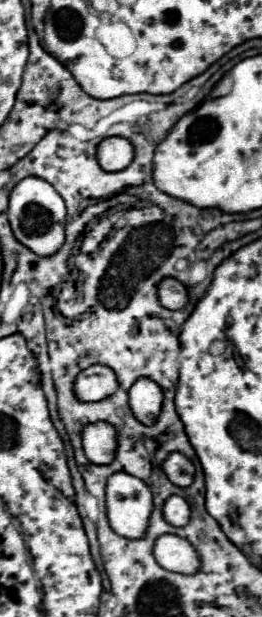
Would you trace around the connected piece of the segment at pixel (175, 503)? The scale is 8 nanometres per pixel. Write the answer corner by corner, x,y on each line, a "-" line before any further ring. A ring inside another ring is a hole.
173,495
165,501
163,505
163,517
167,523
175,525
175,527
183,527
189,523
189,505
183,497

